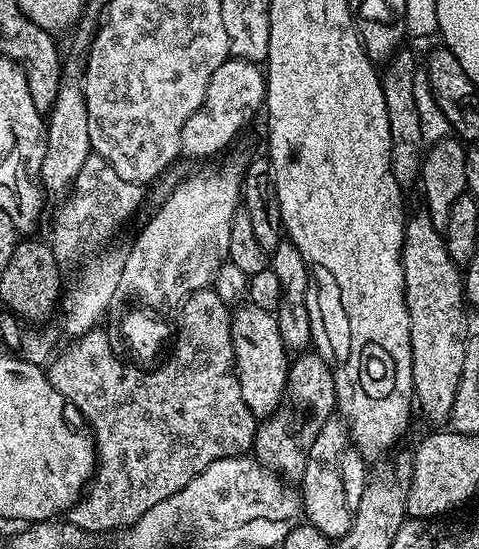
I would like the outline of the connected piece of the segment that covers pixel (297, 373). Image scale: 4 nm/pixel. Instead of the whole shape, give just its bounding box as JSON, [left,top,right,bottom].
[252,350,337,481]

